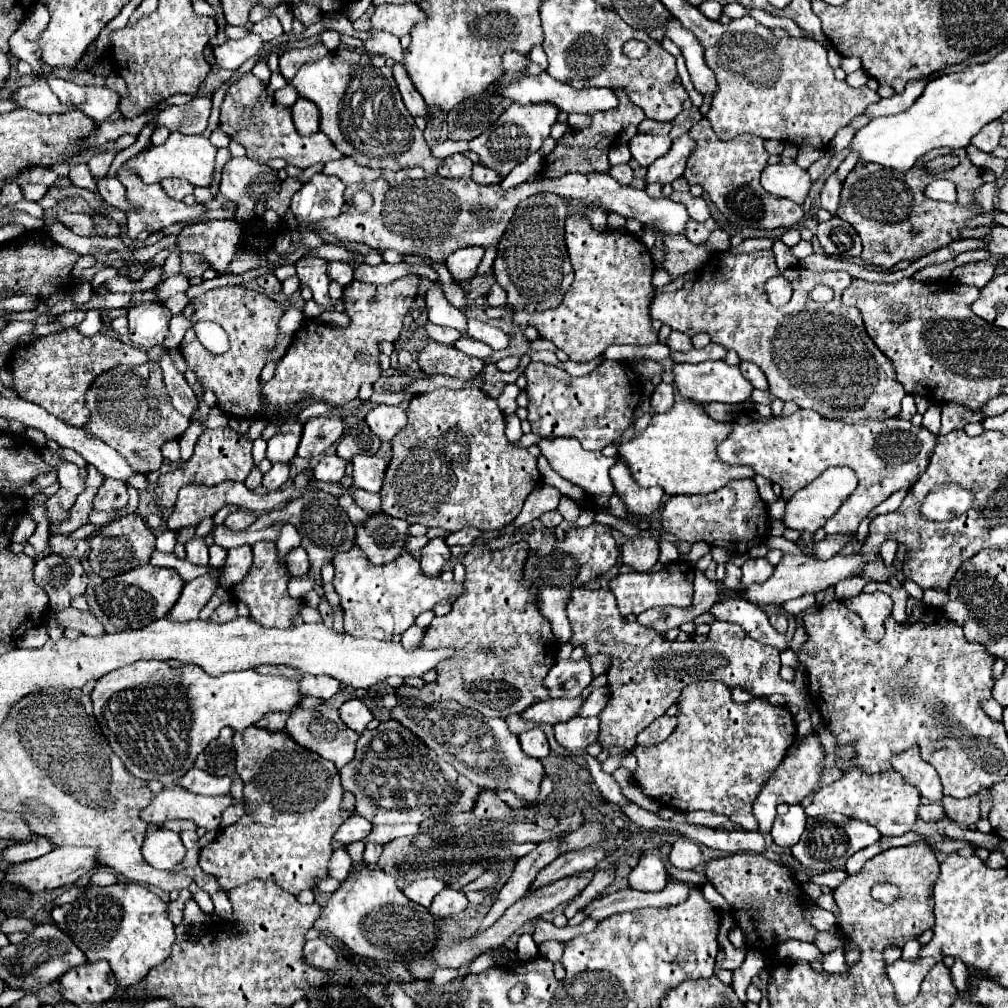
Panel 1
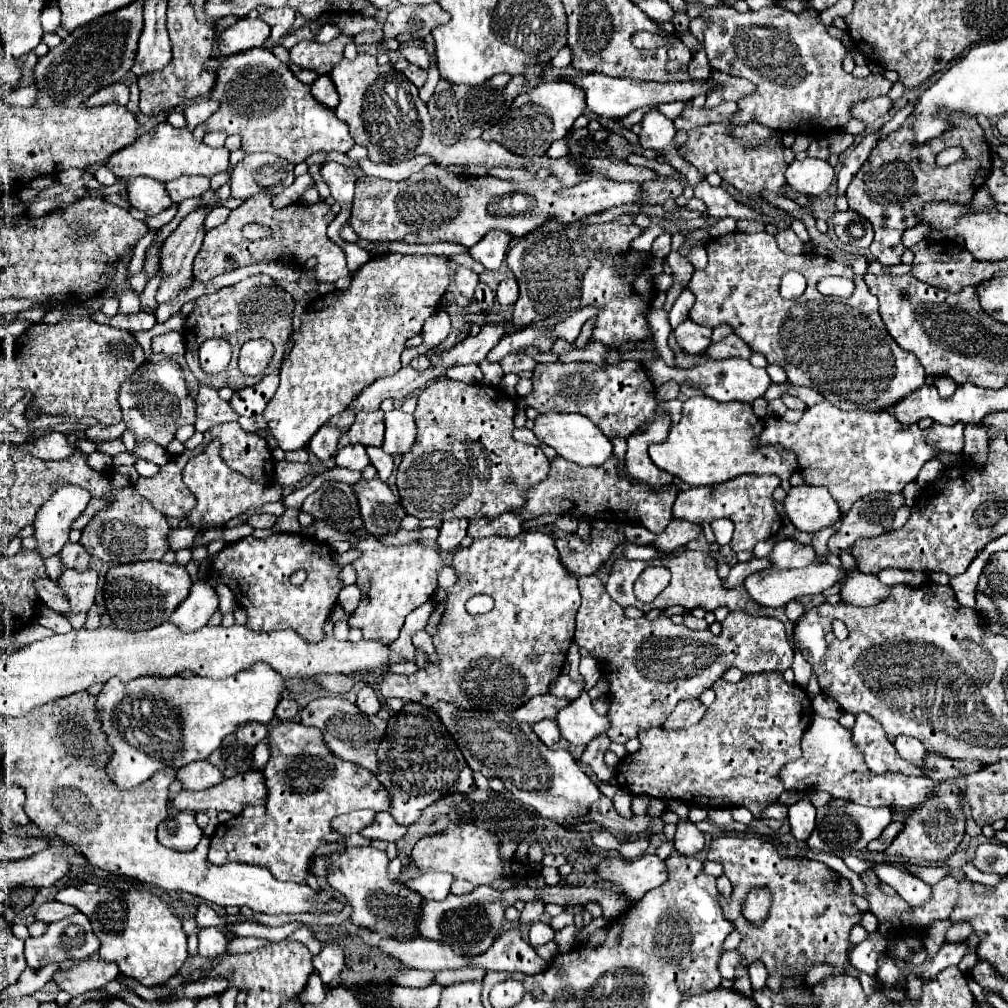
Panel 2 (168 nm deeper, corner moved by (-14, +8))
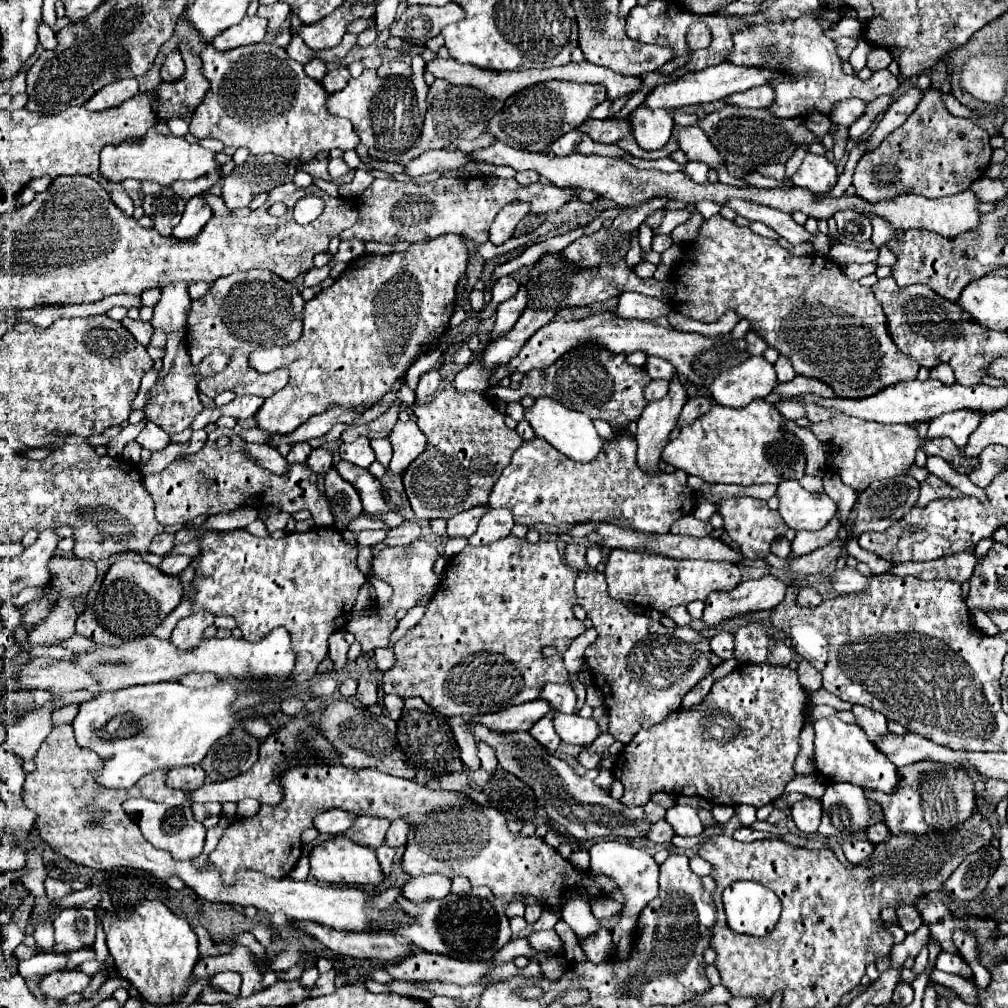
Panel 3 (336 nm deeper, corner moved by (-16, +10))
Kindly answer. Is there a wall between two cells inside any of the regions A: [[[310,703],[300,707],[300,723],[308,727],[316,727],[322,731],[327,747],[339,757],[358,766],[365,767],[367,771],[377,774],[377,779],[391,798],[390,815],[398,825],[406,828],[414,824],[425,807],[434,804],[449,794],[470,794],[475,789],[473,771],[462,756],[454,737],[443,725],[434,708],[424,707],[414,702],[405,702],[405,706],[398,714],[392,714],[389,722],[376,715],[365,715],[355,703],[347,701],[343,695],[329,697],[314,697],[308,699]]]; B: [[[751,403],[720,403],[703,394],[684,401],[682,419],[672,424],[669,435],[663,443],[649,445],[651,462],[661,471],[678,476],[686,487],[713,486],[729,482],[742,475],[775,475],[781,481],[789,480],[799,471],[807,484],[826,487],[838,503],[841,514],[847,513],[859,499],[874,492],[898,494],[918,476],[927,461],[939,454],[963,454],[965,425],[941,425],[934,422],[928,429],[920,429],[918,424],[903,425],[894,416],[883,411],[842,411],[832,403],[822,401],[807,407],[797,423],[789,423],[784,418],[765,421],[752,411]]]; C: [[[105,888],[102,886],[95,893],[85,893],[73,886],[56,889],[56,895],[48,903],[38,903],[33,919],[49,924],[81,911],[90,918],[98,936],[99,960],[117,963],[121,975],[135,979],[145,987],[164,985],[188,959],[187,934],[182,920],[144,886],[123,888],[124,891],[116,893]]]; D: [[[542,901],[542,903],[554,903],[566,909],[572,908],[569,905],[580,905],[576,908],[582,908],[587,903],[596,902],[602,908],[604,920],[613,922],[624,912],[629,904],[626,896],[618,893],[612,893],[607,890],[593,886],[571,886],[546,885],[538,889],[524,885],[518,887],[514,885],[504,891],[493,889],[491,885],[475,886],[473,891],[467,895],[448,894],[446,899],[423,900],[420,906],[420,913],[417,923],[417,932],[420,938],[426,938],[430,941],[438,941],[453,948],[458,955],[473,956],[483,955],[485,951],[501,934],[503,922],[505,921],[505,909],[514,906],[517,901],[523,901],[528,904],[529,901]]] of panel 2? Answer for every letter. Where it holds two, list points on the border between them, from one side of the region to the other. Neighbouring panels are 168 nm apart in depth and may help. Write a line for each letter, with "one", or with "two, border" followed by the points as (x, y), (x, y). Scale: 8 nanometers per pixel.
A: two, border (388, 722), (376, 752), (378, 760), (377, 774)
B: two, border (765, 421), (758, 441), (762, 445), (782, 445), (790, 449), (796, 456), (798, 470)
C: two, border (53, 898), (65, 904), (72, 904), (78, 910)
D: one

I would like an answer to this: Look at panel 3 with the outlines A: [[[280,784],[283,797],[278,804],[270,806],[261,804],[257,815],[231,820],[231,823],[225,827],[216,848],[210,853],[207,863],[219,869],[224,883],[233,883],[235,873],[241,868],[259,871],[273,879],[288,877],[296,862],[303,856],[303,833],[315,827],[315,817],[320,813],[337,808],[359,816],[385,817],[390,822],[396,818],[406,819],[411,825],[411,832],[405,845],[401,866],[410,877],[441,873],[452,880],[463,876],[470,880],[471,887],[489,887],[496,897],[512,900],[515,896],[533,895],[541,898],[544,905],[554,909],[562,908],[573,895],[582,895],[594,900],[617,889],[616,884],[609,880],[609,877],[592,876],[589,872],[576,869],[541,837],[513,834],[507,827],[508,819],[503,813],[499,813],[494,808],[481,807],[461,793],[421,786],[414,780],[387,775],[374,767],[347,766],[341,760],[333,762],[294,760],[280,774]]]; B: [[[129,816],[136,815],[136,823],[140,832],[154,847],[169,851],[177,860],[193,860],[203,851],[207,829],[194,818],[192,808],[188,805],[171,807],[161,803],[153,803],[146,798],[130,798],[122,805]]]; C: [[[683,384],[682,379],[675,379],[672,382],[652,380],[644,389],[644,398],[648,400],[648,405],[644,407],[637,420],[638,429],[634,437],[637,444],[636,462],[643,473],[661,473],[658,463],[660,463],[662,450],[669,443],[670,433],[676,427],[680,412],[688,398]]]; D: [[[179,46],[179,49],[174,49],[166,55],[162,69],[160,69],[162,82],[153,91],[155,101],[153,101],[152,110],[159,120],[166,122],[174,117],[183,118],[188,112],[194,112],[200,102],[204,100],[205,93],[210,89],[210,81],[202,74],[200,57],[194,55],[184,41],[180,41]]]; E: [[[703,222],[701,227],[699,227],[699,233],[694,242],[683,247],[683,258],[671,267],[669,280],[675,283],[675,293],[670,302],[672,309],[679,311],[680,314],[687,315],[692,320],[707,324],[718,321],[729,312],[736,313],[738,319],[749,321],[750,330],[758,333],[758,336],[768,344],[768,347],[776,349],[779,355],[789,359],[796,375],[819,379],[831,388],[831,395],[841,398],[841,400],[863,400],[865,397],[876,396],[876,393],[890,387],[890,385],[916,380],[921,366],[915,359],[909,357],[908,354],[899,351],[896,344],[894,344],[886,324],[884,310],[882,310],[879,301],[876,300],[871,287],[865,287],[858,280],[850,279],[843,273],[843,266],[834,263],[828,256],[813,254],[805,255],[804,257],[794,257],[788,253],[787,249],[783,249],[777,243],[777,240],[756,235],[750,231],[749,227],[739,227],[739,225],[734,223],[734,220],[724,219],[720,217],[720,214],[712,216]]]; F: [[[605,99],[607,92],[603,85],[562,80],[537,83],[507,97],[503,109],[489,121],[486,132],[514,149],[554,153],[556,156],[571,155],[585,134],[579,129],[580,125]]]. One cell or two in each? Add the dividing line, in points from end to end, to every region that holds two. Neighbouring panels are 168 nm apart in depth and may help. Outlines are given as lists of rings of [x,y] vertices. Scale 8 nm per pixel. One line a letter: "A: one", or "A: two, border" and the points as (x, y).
A: one
B: one
C: two, border (670, 382), (664, 396), (648, 402)
D: two, border (179, 49), (178, 52), (184, 63), (184, 70), (181, 76), (175, 80), (162, 81)
E: one
F: two, border (578, 128), (568, 130), (554, 140), (545, 151)

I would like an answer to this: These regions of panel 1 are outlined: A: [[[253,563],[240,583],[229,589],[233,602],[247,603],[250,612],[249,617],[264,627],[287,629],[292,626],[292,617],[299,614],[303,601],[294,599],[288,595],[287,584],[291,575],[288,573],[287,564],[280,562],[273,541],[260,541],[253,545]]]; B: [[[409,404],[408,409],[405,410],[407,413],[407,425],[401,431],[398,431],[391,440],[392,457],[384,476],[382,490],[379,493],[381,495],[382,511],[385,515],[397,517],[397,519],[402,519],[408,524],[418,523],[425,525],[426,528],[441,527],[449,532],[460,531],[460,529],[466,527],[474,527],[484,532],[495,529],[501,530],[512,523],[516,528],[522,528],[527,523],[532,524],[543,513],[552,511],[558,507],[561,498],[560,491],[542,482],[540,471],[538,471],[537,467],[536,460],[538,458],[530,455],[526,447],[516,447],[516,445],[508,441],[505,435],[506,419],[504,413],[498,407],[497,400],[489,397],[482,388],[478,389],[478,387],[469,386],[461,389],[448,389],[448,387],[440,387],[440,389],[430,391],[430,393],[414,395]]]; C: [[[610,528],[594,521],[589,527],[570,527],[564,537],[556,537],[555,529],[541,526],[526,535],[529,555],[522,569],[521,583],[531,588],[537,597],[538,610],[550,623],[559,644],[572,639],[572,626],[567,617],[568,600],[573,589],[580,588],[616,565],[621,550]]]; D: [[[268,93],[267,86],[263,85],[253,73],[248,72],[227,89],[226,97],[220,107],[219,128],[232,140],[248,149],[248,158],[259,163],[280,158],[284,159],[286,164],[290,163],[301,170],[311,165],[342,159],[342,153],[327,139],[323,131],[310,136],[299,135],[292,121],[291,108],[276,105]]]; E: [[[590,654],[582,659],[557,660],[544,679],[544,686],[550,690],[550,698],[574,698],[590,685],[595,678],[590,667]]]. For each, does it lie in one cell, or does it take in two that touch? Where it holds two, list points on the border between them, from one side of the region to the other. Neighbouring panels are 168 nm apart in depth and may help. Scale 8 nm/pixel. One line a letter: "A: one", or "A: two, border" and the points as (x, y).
A: one
B: two, border (541, 483), (527, 495), (513, 522)
C: one
D: one
E: one

